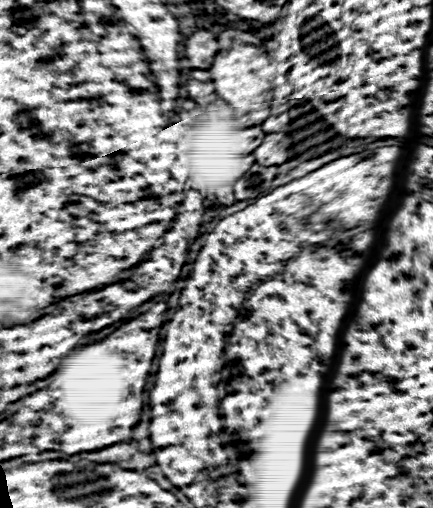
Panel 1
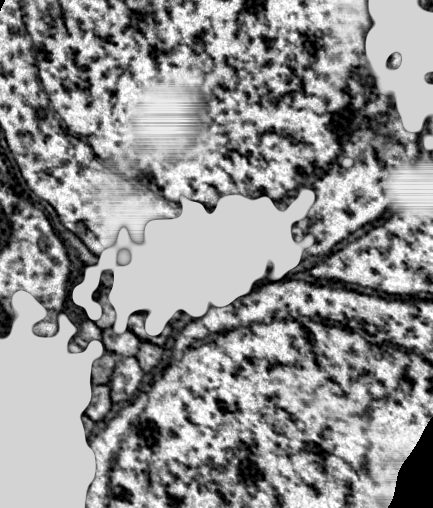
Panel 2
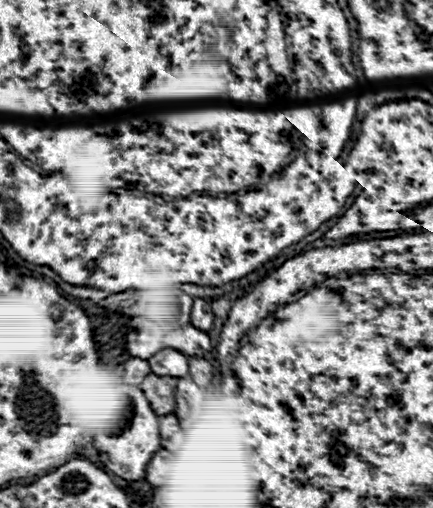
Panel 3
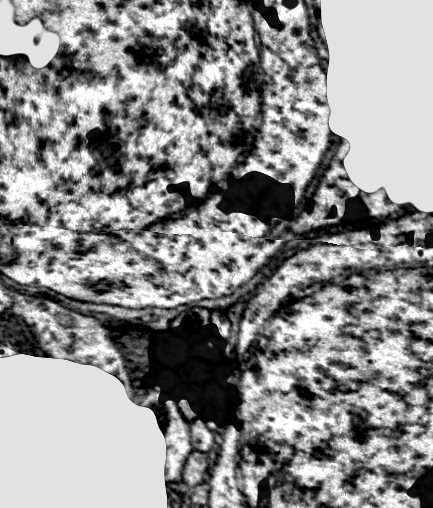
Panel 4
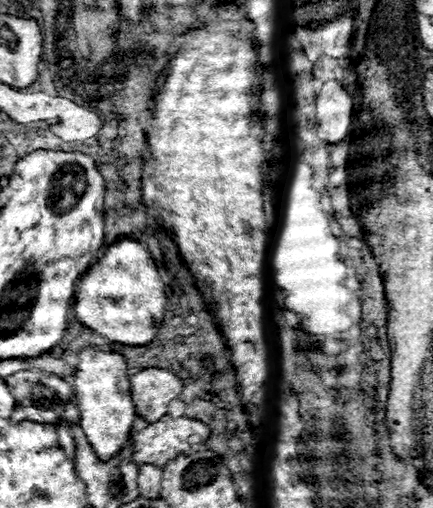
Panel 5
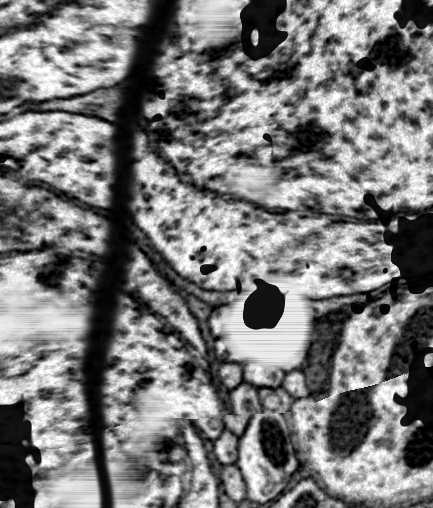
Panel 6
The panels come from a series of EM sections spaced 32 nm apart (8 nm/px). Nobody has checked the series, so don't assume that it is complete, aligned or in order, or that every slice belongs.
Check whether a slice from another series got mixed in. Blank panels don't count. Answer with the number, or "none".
5

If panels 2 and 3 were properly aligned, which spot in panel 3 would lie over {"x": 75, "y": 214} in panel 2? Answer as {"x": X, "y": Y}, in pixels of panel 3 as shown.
{"x": 78, "y": 261}

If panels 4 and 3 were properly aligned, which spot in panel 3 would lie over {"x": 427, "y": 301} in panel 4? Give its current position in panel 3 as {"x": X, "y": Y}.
{"x": 411, "y": 306}

